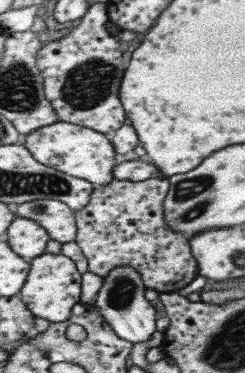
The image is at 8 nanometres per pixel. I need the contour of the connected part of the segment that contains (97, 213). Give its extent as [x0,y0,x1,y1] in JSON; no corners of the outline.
[77,177,199,292]

